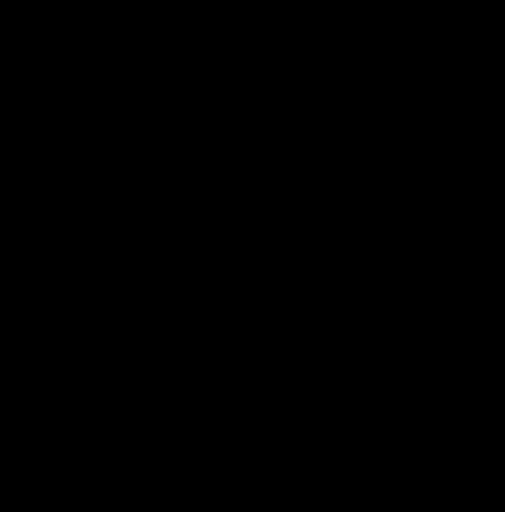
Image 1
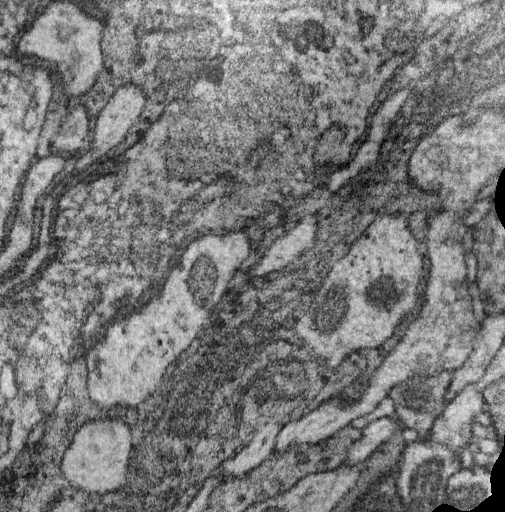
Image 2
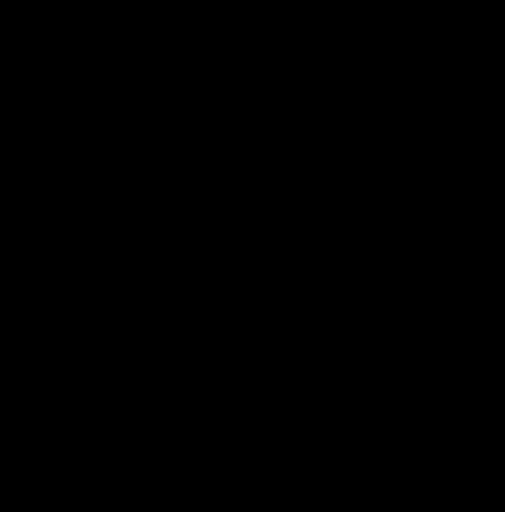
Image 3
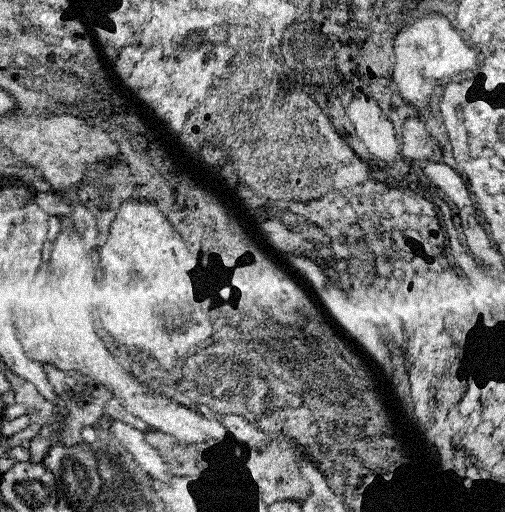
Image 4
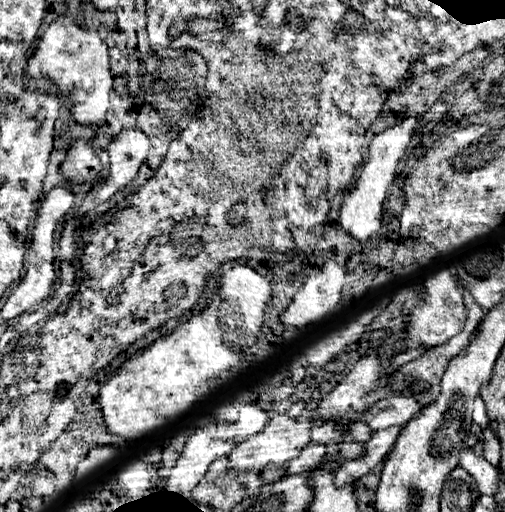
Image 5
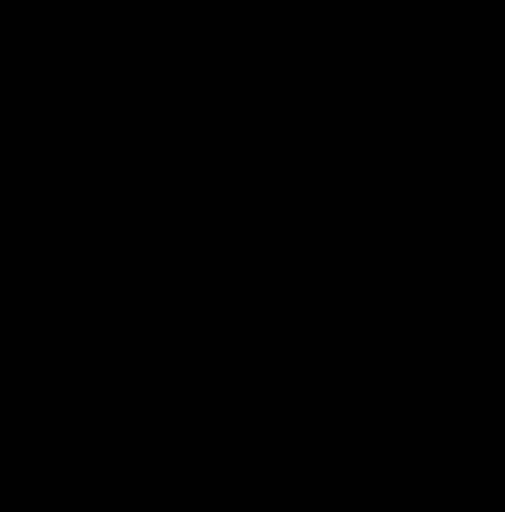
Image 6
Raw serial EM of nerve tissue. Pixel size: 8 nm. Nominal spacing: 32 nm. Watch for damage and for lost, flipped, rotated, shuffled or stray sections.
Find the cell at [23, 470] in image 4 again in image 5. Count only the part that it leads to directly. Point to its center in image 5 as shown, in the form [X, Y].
[459, 494]

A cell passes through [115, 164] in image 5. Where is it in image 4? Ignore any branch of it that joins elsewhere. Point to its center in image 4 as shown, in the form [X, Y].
[372, 128]

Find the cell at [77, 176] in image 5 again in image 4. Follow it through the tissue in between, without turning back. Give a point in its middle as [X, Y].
[416, 146]

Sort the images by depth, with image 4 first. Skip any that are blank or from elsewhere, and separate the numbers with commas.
4, 2, 5

